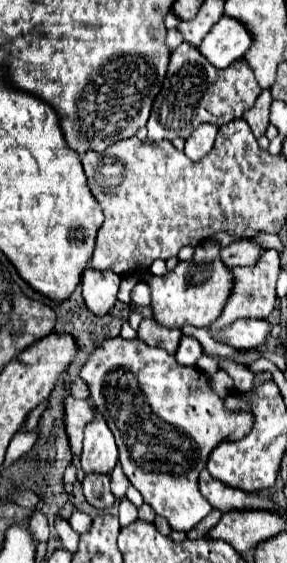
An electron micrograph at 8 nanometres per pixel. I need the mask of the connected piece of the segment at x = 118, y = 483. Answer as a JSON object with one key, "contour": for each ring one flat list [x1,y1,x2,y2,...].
{"contour":[[117,463,115,471,111,471,111,491,115,497,123,497,127,487,129,487,127,475,123,475,123,467,119,467,119,463]]}

